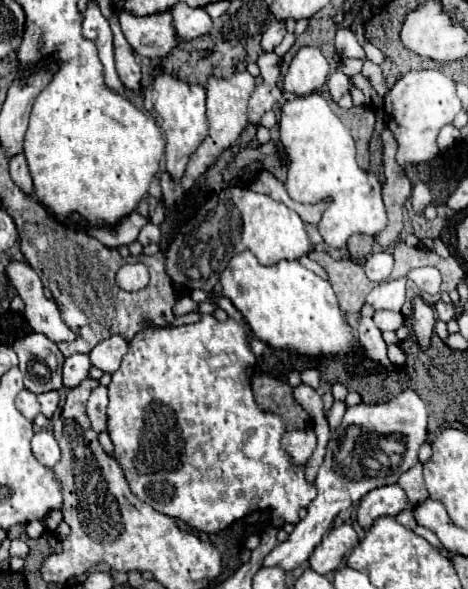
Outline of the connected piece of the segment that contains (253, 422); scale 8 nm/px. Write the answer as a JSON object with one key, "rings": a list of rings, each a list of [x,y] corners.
{"rings":[[[204,314],[198,322],[194,324],[186,324],[186,326],[178,326],[178,328],[160,328],[160,326],[150,326],[146,330],[142,330],[140,334],[136,334],[130,342],[128,354],[124,356],[120,368],[112,374],[112,382],[108,386],[108,434],[110,440],[114,444],[114,456],[120,464],[120,468],[124,470],[124,476],[130,484],[130,490],[146,504],[150,504],[154,510],[184,520],[188,526],[200,530],[200,532],[218,532],[224,530],[226,526],[230,526],[232,522],[244,518],[246,514],[254,512],[254,510],[270,510],[272,516],[272,524],[276,528],[282,528],[284,524],[296,524],[300,520],[300,510],[308,508],[308,504],[314,500],[316,486],[314,482],[308,482],[304,476],[304,466],[296,466],[292,464],[290,456],[286,454],[286,450],[282,448],[282,436],[286,432],[286,426],[282,422],[282,418],[274,412],[264,412],[258,408],[252,388],[250,388],[250,378],[254,374],[254,354],[250,350],[248,344],[248,334],[246,328],[236,322],[234,318],[226,318],[224,322],[216,320],[210,314]]]}

